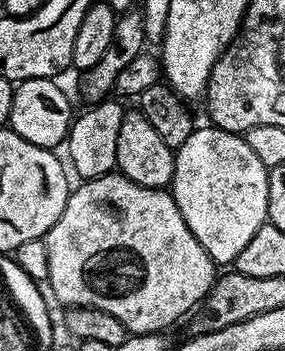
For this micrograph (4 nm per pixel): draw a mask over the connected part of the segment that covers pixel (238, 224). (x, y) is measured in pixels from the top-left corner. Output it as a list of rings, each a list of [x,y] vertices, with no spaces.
[[[207,127],[193,128],[190,139],[175,150],[176,162],[170,192],[176,201],[178,211],[182,211],[182,219],[186,219],[186,227],[202,243],[206,255],[216,262],[217,266],[231,266],[242,255],[242,247],[254,239],[254,235],[268,221],[268,168],[250,151],[243,136],[225,129]]]

